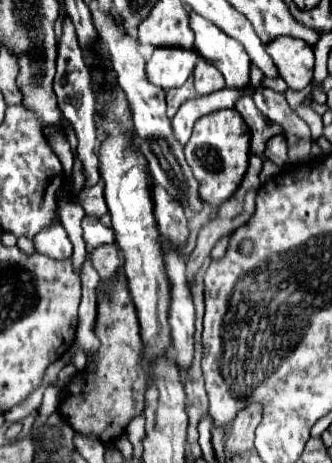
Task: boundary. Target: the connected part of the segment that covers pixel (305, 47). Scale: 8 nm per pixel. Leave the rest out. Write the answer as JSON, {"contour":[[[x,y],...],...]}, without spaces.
{"contour":[[[281,36],[267,46],[279,76],[291,90],[303,90],[313,80],[313,48],[301,38]]]}

